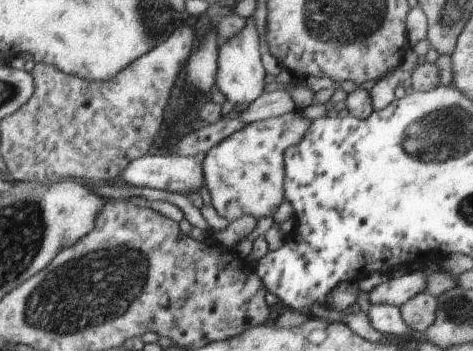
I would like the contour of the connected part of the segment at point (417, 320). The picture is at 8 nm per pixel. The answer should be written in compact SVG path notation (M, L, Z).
M428 292L417 293L413 299L400 305L402 318L416 335L424 335L427 327L435 323L437 297Z

